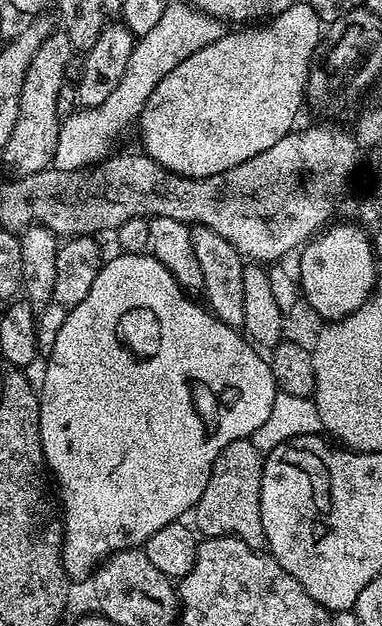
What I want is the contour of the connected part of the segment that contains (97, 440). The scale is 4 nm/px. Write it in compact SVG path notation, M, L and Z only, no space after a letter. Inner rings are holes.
M121 252L120 257L112 257L101 264L98 279L90 287L86 299L66 315L66 323L62 323L62 331L58 331L58 339L54 339L52 352L47 354L48 366L44 369L44 386L39 386L40 394L40 434L42 435L42 451L44 461L54 474L58 486L58 497L62 502L62 520L64 523L64 570L69 578L91 578L94 570L108 560L113 553L121 553L124 549L139 549L154 535L154 531L162 531L170 523L181 520L196 508L202 491L206 491L206 483L212 474L216 457L230 443L251 438L262 423L270 416L270 407L274 407L274 399L278 392L276 380L272 374L271 364L260 358L261 350L241 330L231 329L212 313L212 310L200 305L191 296L182 295L180 284L158 263L158 259L143 253Z

